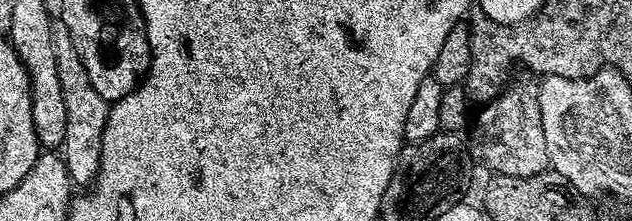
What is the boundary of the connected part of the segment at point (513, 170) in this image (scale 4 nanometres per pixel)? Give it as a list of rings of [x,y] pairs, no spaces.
[[[516,80],[503,88],[496,99],[477,109],[468,128],[468,152],[474,155],[476,163],[487,168],[487,173],[532,178],[532,174],[540,174],[550,168],[548,146],[544,142],[538,84],[530,80]]]

